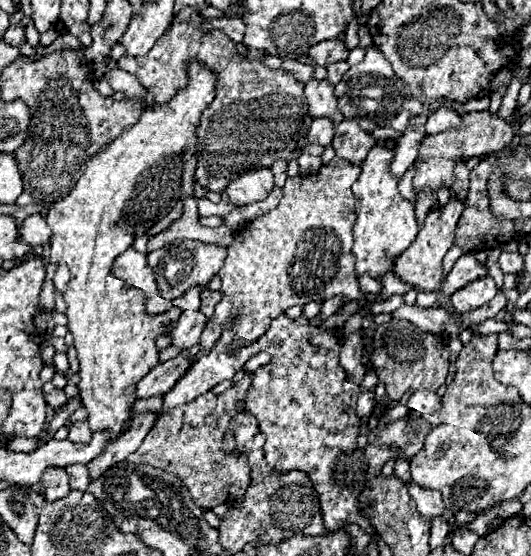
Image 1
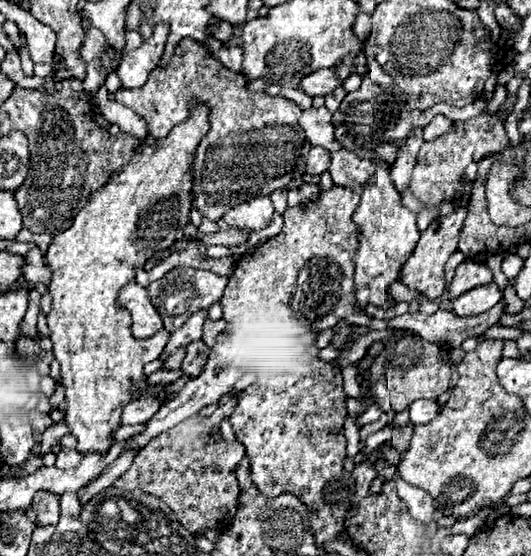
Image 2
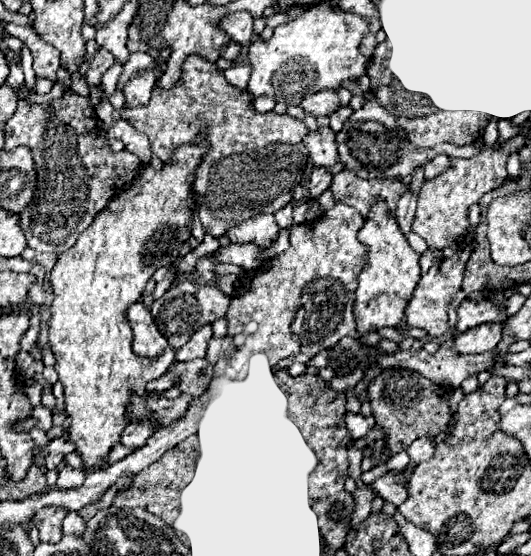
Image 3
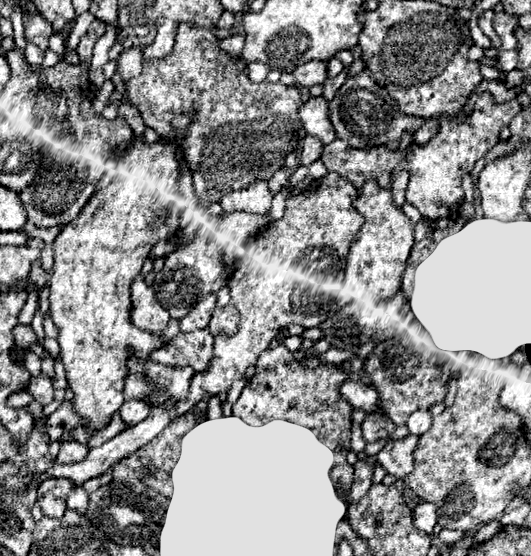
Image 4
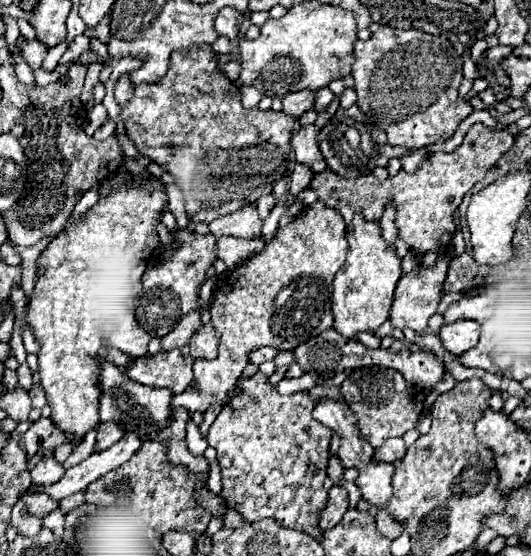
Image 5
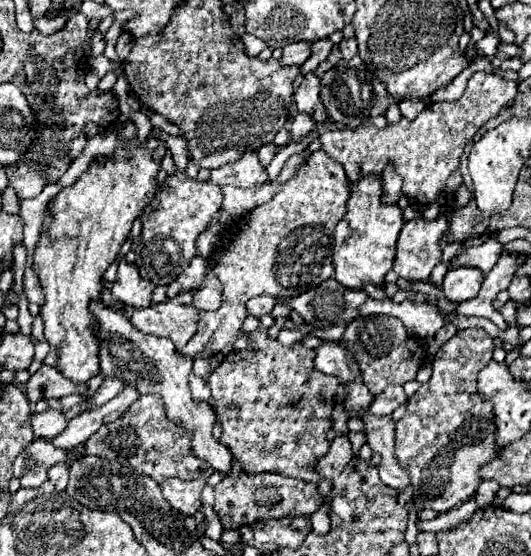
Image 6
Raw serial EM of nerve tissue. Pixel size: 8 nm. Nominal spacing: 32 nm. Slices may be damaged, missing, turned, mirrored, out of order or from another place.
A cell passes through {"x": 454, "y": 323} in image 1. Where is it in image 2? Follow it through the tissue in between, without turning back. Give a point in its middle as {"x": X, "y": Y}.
{"x": 444, "y": 329}

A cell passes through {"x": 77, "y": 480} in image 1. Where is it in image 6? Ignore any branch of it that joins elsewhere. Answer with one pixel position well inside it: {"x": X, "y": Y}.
{"x": 59, "y": 475}

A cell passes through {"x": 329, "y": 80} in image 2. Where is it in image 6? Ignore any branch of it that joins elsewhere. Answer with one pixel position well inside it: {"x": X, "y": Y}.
{"x": 295, "y": 54}

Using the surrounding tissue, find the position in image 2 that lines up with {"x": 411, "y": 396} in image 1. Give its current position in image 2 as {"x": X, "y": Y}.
{"x": 415, "y": 405}

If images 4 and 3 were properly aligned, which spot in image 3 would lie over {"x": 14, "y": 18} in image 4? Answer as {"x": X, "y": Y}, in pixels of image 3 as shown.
{"x": 21, "y": 47}

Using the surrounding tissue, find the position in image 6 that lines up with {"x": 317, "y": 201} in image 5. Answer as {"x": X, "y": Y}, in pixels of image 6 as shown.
{"x": 319, "y": 151}

